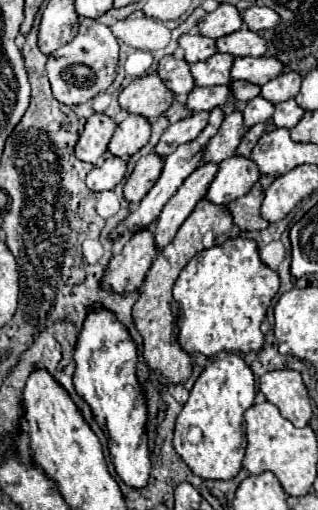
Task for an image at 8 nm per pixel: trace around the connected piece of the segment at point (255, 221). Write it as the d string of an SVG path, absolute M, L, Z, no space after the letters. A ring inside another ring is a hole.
M260 178L246 196L236 198L228 204L228 210L234 218L234 224L242 232L256 232L256 230L264 230L268 226L268 222L264 222L262 216L260 216L260 204L262 204L262 198L264 198L266 184L270 180L272 178Z

